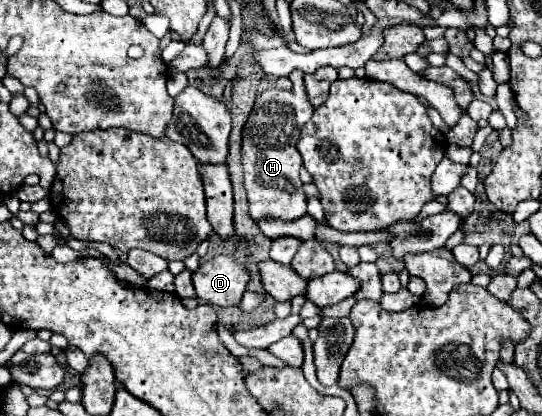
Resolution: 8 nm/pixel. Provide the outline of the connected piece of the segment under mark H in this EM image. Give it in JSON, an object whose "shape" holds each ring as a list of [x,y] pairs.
{"shape":[[[291,73],[293,91],[281,89],[265,89],[257,95],[253,111],[243,125],[241,139],[241,165],[243,165],[243,185],[249,201],[249,215],[255,221],[261,219],[283,219],[293,221],[307,213],[307,199],[303,191],[303,183],[299,179],[299,169],[303,165],[301,155],[297,151],[297,141],[301,133],[301,125],[305,125],[313,107],[305,95],[303,73]]]}

